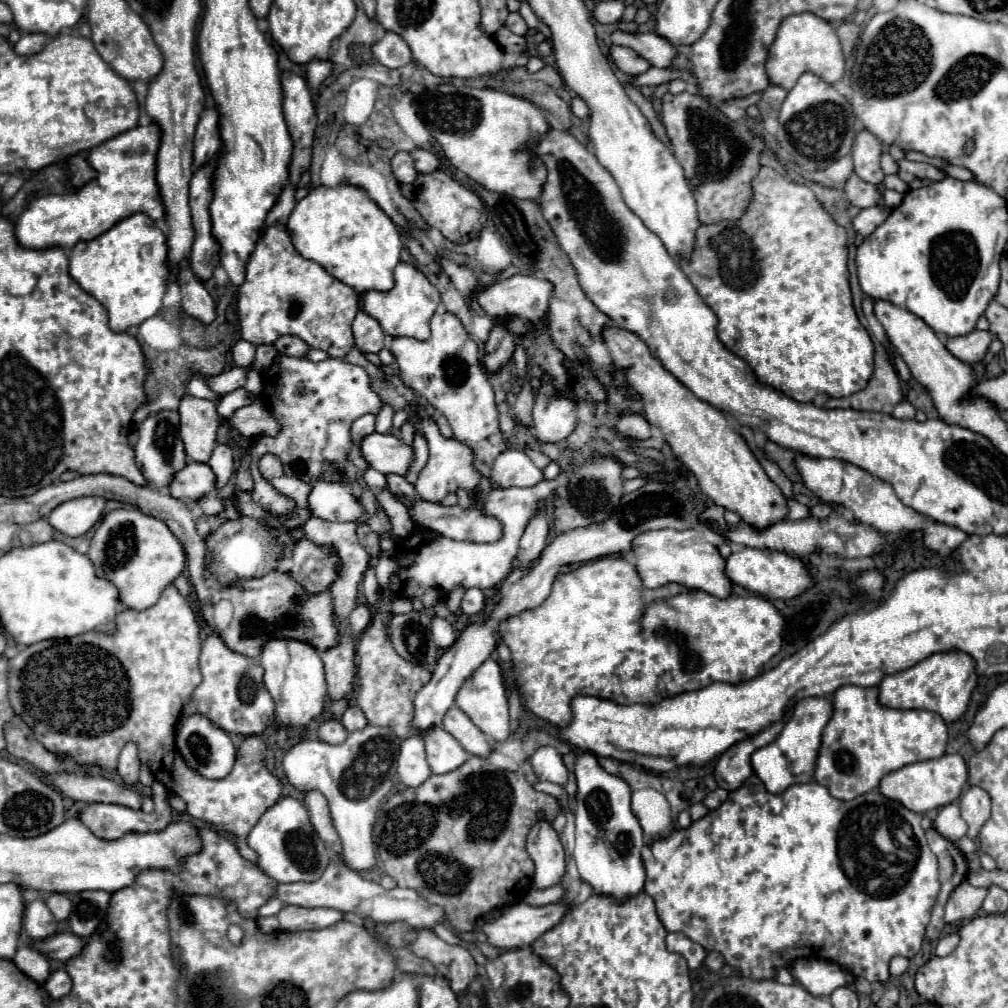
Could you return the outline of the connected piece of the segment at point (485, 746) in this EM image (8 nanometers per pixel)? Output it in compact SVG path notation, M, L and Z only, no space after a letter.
M450 708L446 712L444 730L450 732L466 752L480 758L488 758L492 754L492 744L488 742L484 732L480 732L480 728L476 728L472 720L468 720L464 712L460 712L460 708Z

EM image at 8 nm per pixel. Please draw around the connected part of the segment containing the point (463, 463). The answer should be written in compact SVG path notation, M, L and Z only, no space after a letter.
M422 418L414 428L416 428L416 432L420 432L426 438L426 444L430 450L428 462L422 468L418 480L414 482L418 498L426 500L426 502L442 502L448 494L456 492L458 488L464 488L468 494L472 494L482 480L482 474L474 468L474 452L466 444L462 444L454 438L444 438L440 434L436 422L430 418Z

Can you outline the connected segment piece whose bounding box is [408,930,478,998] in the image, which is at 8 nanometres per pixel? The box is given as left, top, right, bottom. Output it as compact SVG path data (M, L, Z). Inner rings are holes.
M418 930L416 942L408 946L416 956L428 958L438 970L448 968L448 974L444 974L450 980L452 990L462 998L468 992L468 986L472 980L478 978L476 960L472 958L470 950L464 946L452 946L440 940L430 930Z

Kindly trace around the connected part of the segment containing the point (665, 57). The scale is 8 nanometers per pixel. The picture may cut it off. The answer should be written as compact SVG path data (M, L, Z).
M614 32L612 34L612 42L636 50L642 58L646 58L656 68L670 68L672 62L674 62L674 58L678 56L676 46L668 44L668 40L660 38L658 34Z

